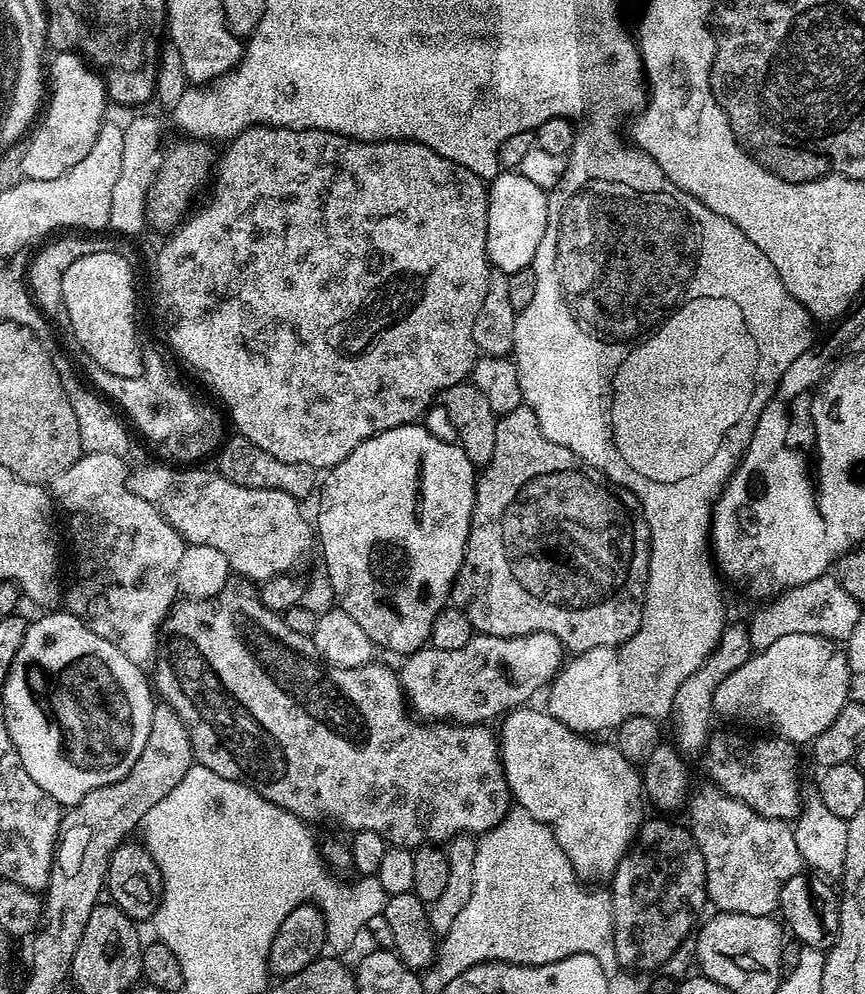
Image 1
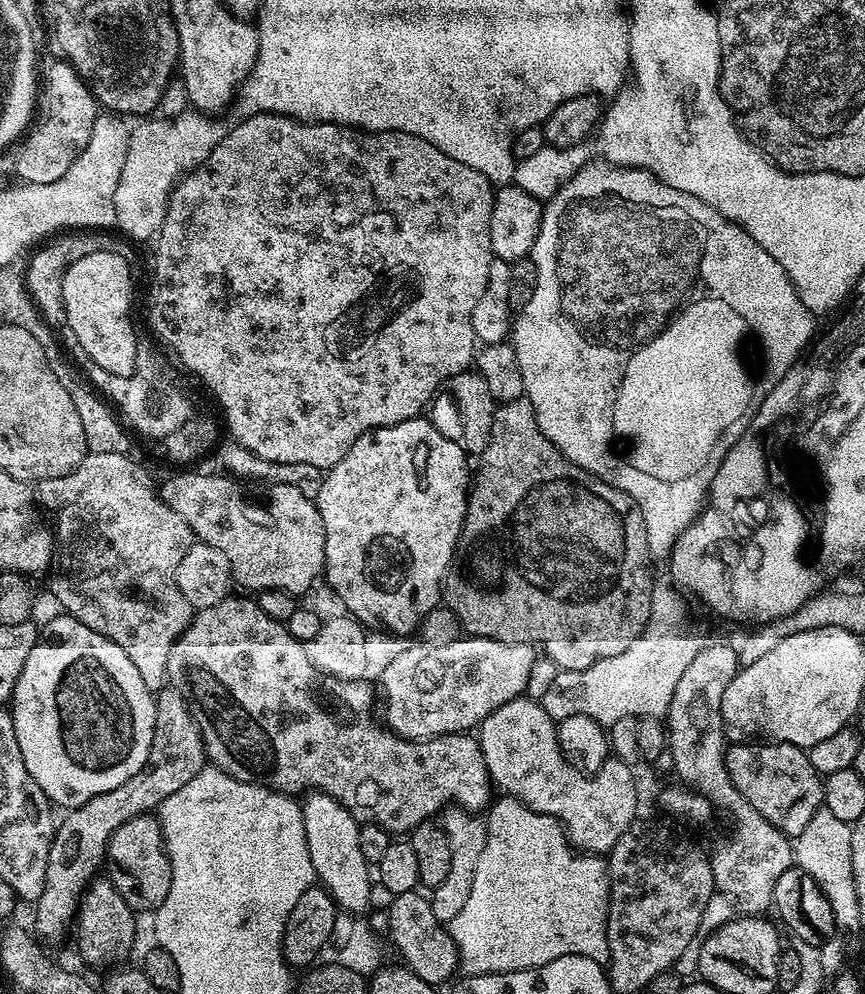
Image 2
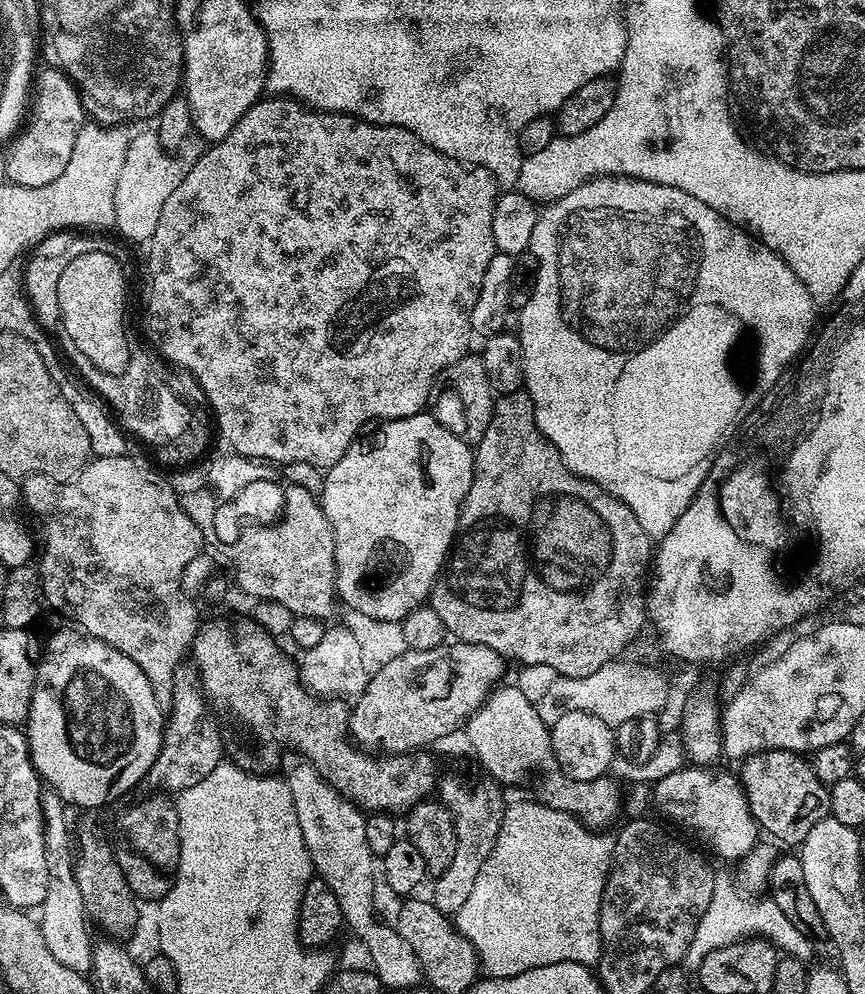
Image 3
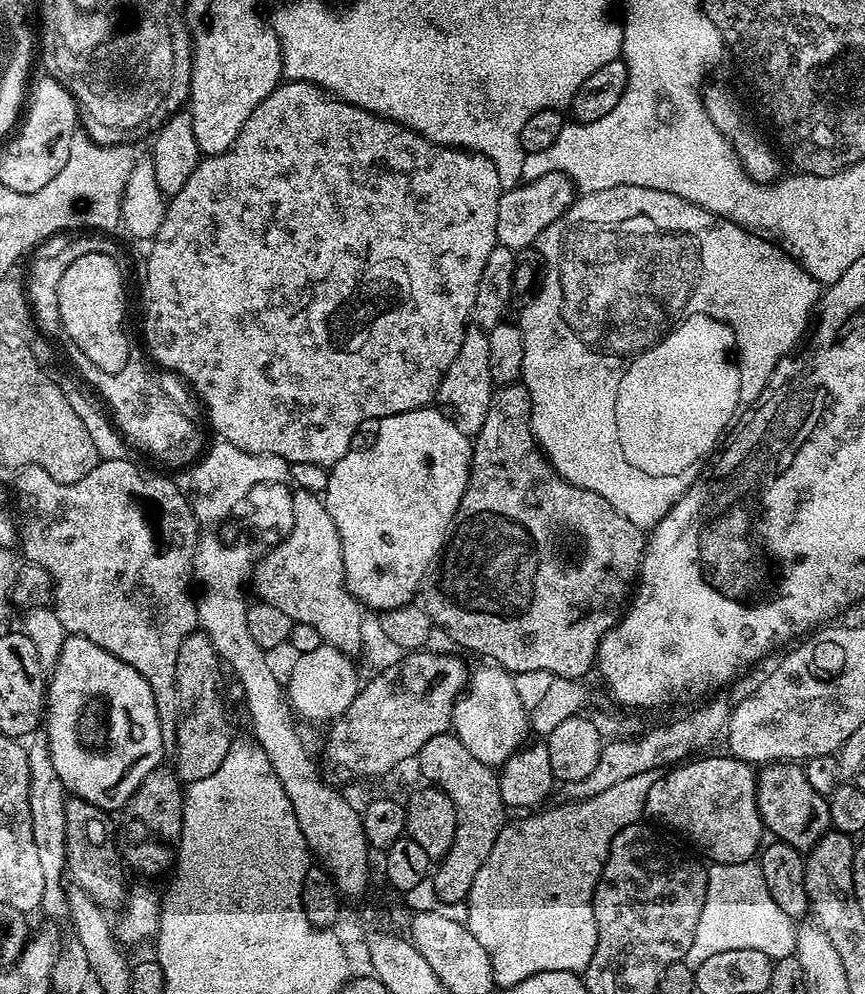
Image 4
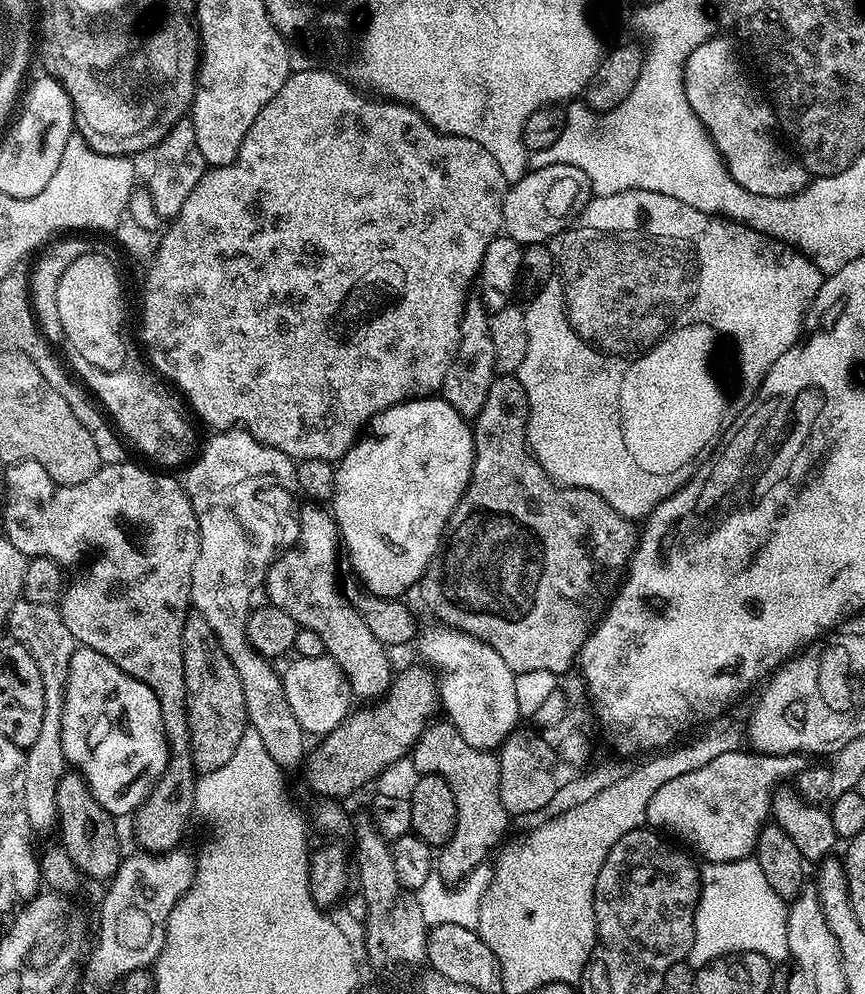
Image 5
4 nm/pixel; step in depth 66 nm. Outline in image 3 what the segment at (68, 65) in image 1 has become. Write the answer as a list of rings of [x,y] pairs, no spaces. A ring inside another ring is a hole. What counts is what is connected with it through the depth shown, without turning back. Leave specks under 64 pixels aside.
[[[45,67],[43,71],[44,73],[41,76],[39,73],[34,80],[34,99],[30,104],[32,121],[28,125],[25,123],[22,131],[11,142],[9,160],[6,162],[5,170],[7,183],[10,184],[46,186],[50,182],[54,182],[54,178],[58,178],[58,174],[62,174],[62,170],[66,170],[66,162],[70,162],[70,158],[74,154],[74,146],[80,128],[86,123],[86,104],[80,93],[76,91],[75,84],[56,68]]]

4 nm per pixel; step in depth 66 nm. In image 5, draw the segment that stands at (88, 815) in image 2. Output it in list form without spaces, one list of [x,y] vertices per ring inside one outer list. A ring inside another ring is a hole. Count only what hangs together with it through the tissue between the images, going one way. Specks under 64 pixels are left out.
[[[190,614],[184,620],[182,630],[182,670],[186,682],[186,710],[188,711],[189,740],[192,747],[192,765],[197,773],[218,770],[218,766],[226,766],[226,761],[234,755],[238,742],[242,742],[242,734],[250,727],[246,714],[246,694],[242,694],[242,682],[234,664],[214,634],[210,630],[210,622],[206,618]]]

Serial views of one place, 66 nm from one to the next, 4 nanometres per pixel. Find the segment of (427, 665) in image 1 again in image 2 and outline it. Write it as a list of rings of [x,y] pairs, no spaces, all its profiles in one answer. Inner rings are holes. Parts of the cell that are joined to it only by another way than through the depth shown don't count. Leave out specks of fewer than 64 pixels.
[[[465,635],[463,638],[457,638],[454,642],[446,642],[446,646],[434,646],[433,644],[426,644],[423,642],[415,642],[416,644],[412,644],[409,648],[404,648],[401,652],[396,652],[392,657],[388,660],[388,665],[385,666],[384,669],[380,672],[380,688],[378,684],[378,692],[382,697],[382,704],[384,700],[384,716],[382,715],[382,720],[385,725],[391,731],[395,732],[397,736],[400,736],[403,740],[435,740],[437,736],[455,736],[457,734],[468,734],[473,730],[479,729],[480,723],[483,722],[488,715],[490,715],[494,710],[498,710],[502,706],[506,704],[506,702],[510,702],[511,700],[521,699],[525,695],[524,692],[528,688],[528,683],[532,680],[532,667],[536,664],[536,656],[538,657],[538,652],[533,645],[530,644],[507,644],[506,642],[498,642],[497,640],[491,640],[490,638],[482,638],[481,636],[469,636]]]

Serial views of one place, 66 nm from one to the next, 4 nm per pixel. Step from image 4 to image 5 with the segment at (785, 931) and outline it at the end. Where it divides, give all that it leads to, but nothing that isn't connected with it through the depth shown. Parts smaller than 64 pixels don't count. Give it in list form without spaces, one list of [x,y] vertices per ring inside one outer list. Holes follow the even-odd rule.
[[[755,858],[722,862],[721,864],[705,863],[700,871],[700,901],[694,907],[694,942],[688,951],[687,963],[693,969],[703,968],[717,956],[726,956],[734,952],[753,952],[762,954],[767,960],[784,962],[789,959],[786,926],[788,925],[788,908],[786,902],[766,882],[766,874],[762,874],[762,866],[758,866]]]

